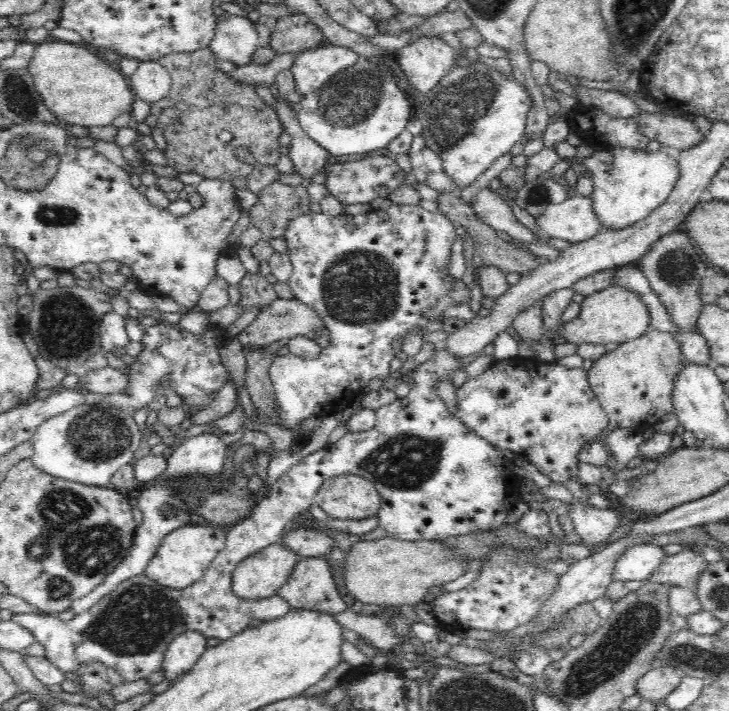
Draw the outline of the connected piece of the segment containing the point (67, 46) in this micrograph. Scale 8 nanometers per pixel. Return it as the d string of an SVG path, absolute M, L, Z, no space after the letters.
M49 39L38 43L34 54L27 66L33 76L36 90L42 97L44 105L62 122L69 125L83 125L84 127L100 127L113 124L114 119L124 113L132 113L136 97L129 79L119 69L115 69L110 62L100 58L86 48L76 43Z

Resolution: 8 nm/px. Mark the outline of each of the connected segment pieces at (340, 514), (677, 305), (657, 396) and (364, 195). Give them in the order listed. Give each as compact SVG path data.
M341 474L323 482L313 498L313 504L320 506L332 519L362 520L377 516L380 510L380 497L372 481L357 474Z
M680 230L663 235L635 265L649 280L654 294L658 295L660 302L666 307L674 326L677 324L681 332L696 332L698 316L706 305L700 299L700 284L711 274L711 265L704 254L696 252L692 247L690 237Z
M658 329L648 330L641 337L619 343L615 350L606 351L598 362L593 363L587 379L610 419L607 428L643 431L658 424L662 416L674 410L674 382L688 362L674 333Z
M361 156L356 162L344 162L344 164L333 161L323 169L323 172L326 173L324 184L329 194L338 198L344 205L371 203L379 196L387 198L388 194L392 194L399 186L405 184L404 177L407 175L388 156Z

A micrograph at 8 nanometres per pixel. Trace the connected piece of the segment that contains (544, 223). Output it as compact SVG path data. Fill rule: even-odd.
M586 187L564 202L546 206L540 215L536 221L544 235L571 243L589 240L605 230L594 213L594 201Z

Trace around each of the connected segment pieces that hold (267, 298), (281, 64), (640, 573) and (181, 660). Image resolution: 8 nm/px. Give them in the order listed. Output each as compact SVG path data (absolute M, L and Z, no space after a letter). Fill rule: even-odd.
M260 273L248 274L246 279L239 284L239 292L241 299L238 303L244 311L250 310L252 306L258 306L261 310L278 298L273 285Z
M286 52L284 54L276 54L276 58L272 62L266 64L250 63L236 67L229 72L229 76L238 81L238 83L245 83L254 86L270 87L275 84L277 74L282 69L290 69L295 58L301 52Z
M640 543L636 546L627 548L619 557L614 566L614 581L646 582L666 558L662 551L662 546Z
M190 630L176 636L168 646L161 666L165 678L176 681L188 670L192 670L192 666L207 650L207 642L198 631Z

